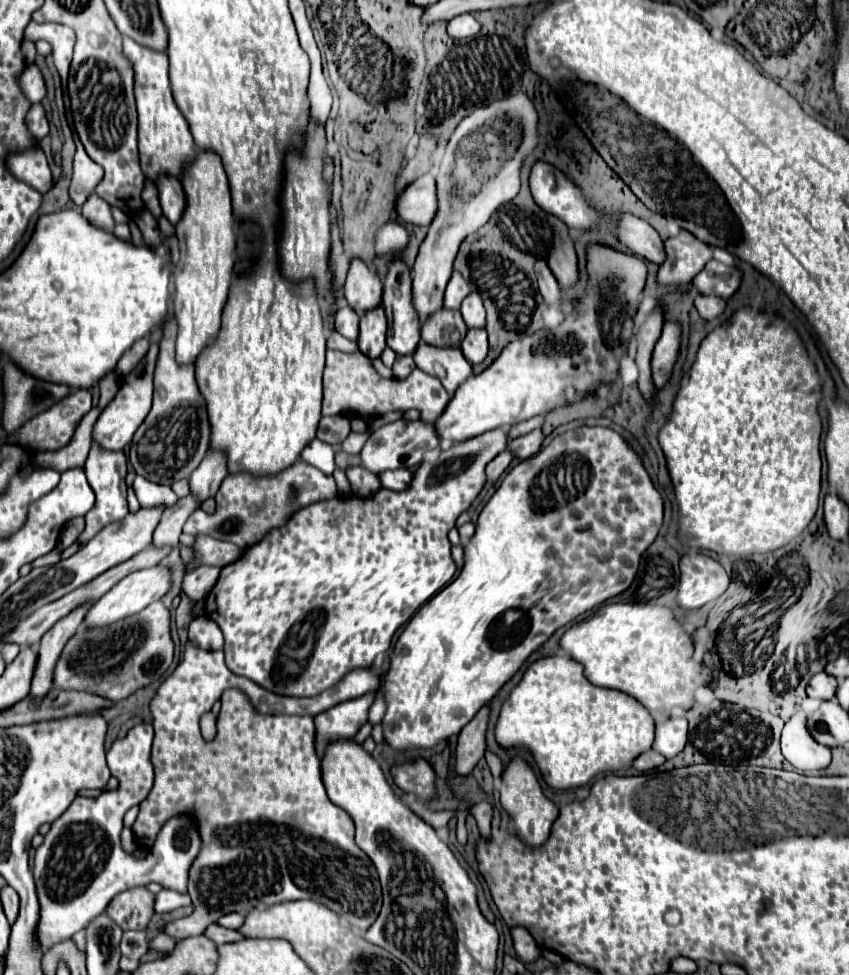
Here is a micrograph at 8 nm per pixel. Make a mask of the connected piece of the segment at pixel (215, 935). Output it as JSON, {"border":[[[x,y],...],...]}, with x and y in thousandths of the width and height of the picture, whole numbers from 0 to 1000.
{"border":[[[251,948],[249,952],[244,952],[241,960],[249,962],[249,964],[253,964],[256,968],[270,968],[270,966],[289,964],[289,960],[282,954],[270,954],[270,952],[263,952],[263,950],[256,950],[256,948]]]}

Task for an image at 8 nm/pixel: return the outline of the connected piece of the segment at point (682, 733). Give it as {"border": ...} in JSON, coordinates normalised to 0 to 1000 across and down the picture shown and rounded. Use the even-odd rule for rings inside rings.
{"border":[[[788,736],[786,741],[771,743],[771,761],[769,769],[781,773],[783,777],[793,777],[809,763],[809,738],[807,736]]]}

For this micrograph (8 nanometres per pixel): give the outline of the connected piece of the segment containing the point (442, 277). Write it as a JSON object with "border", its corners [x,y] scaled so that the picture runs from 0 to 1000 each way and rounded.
{"border":[[[616,94],[562,109],[536,131],[515,178],[517,217],[486,273],[486,316],[496,332],[522,316],[522,299],[534,281],[531,271],[545,244],[562,238],[588,211],[611,199],[616,166],[635,146],[633,131],[635,119],[630,107]]]}

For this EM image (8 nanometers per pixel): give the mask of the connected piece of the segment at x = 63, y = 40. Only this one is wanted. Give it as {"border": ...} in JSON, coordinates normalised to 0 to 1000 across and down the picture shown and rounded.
{"border":[[[34,23],[34,27],[29,29],[29,39],[34,39],[34,41],[55,41],[60,45],[62,66],[65,66],[69,78],[77,82],[79,74],[81,74],[84,55],[86,55],[86,43],[88,43],[88,35],[84,33],[84,29],[72,27],[72,25]]]}

